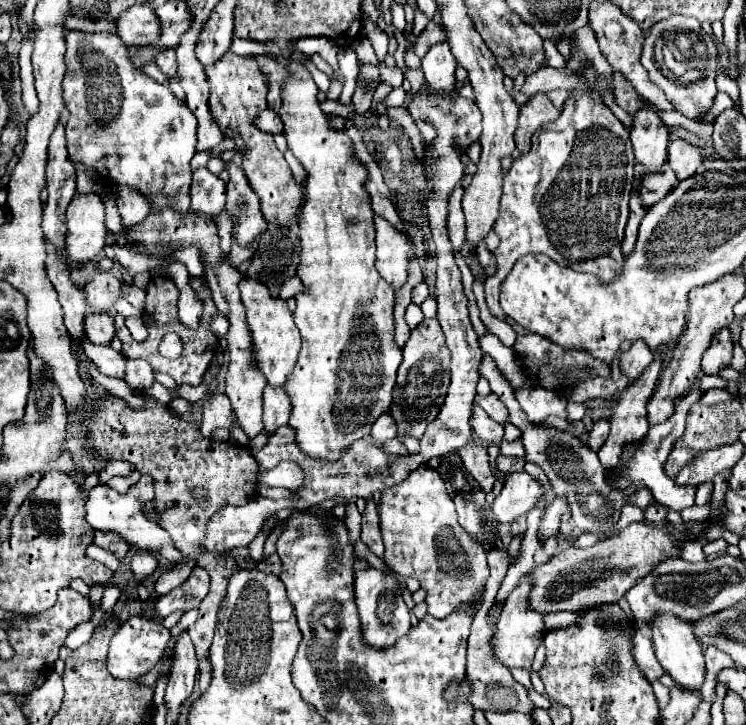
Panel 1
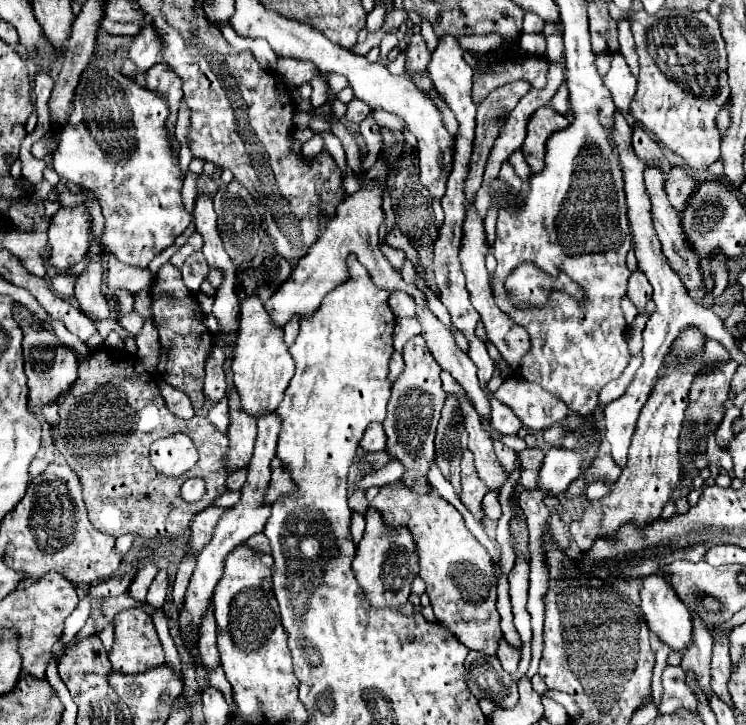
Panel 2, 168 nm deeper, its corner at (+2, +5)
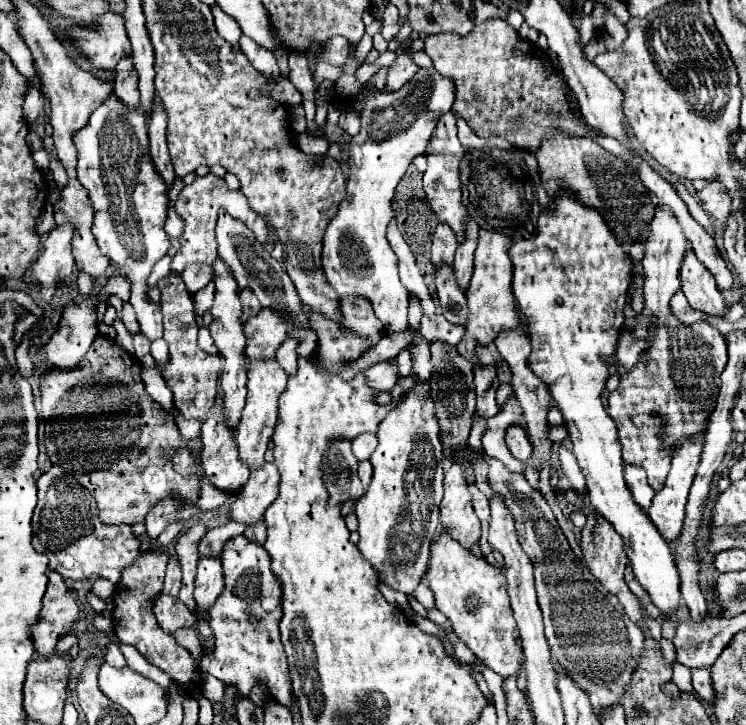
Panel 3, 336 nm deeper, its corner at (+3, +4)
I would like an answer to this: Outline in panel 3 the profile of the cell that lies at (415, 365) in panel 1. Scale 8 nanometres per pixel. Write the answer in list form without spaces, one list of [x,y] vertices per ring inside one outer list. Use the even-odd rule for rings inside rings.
[[[417,383],[409,395],[399,403],[379,425],[377,439],[379,445],[369,457],[373,465],[373,477],[365,491],[365,495],[355,505],[355,515],[359,519],[359,551],[363,557],[381,573],[379,581],[387,583],[395,591],[403,591],[411,595],[423,571],[427,571],[429,563],[429,547],[439,529],[439,503],[443,499],[443,463],[441,463],[441,441],[439,441],[439,425],[433,413],[435,405],[429,395],[429,385]]]

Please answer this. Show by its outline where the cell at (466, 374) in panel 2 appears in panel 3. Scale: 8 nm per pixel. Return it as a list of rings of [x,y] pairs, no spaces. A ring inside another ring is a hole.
[[[391,219],[389,227],[387,227],[387,241],[389,241],[391,249],[393,249],[395,255],[397,255],[397,265],[399,265],[401,283],[403,283],[411,293],[415,293],[415,295],[421,299],[421,307],[423,307],[423,313],[425,313],[425,315],[435,315],[435,311],[437,311],[435,301],[433,301],[433,297],[431,297],[429,291],[427,291],[427,285],[425,285],[425,281],[423,281],[423,275],[419,273],[419,267],[417,267],[417,263],[415,263],[415,257],[413,257],[409,245],[405,243],[403,235],[399,233],[395,219]]]

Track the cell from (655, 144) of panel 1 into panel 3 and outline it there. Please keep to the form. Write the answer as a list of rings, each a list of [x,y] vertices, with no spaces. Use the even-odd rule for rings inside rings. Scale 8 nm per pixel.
[[[687,253],[683,259],[681,283],[691,307],[715,317],[723,317],[727,313],[725,299],[717,289],[713,275],[697,261],[693,253]]]

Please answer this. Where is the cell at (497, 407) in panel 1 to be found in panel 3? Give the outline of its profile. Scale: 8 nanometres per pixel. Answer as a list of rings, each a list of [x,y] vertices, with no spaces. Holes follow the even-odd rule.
[[[511,425],[507,429],[507,435],[505,435],[505,441],[507,441],[507,447],[511,451],[511,455],[519,461],[527,461],[531,457],[531,443],[525,435],[525,431],[517,425]]]

